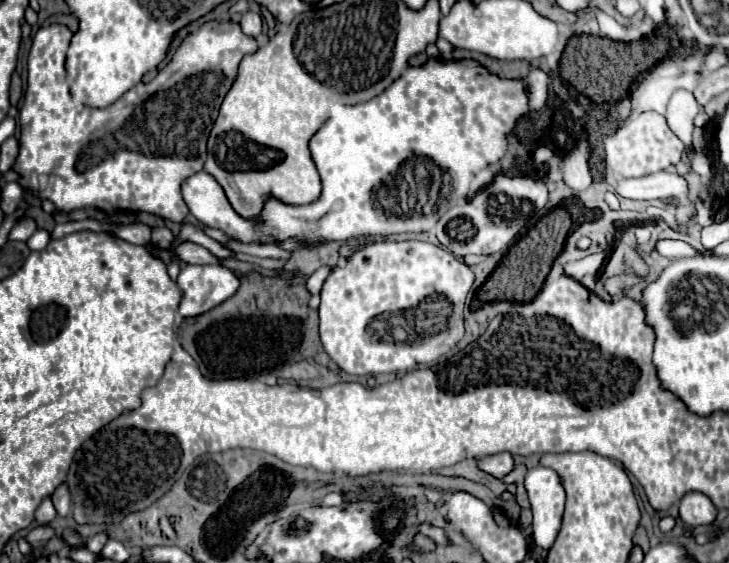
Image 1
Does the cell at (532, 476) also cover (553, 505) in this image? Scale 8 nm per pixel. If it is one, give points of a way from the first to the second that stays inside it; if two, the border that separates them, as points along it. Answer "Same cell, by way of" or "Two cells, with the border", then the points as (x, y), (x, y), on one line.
Same cell, by way of (542, 491)

